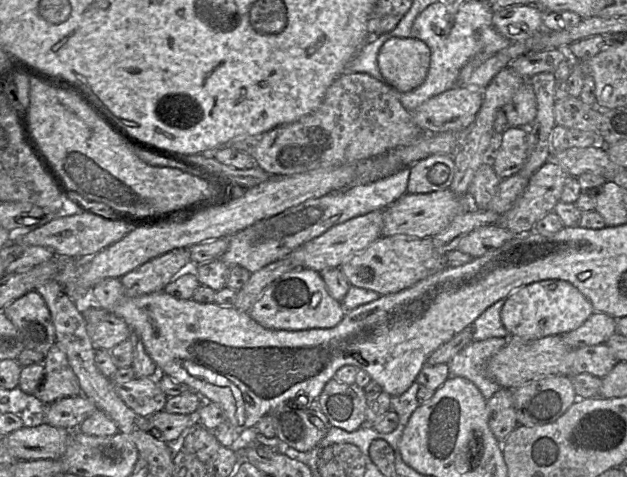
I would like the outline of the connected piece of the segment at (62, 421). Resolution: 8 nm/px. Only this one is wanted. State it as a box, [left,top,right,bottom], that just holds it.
[43,396,98,431]

